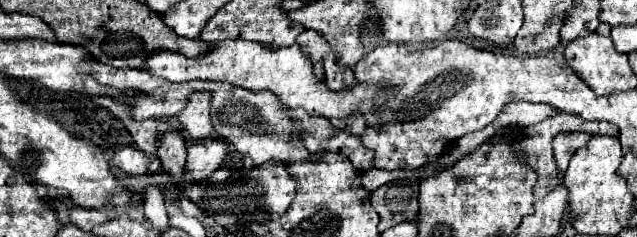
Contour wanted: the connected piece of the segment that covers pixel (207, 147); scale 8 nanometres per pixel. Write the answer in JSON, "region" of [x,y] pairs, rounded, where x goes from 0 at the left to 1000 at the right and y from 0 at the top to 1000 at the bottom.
{"region":[[[328,578],[297,612],[290,747],[297,747],[297,764],[322,764],[350,688],[356,646],[359,603],[347,578]]]}

